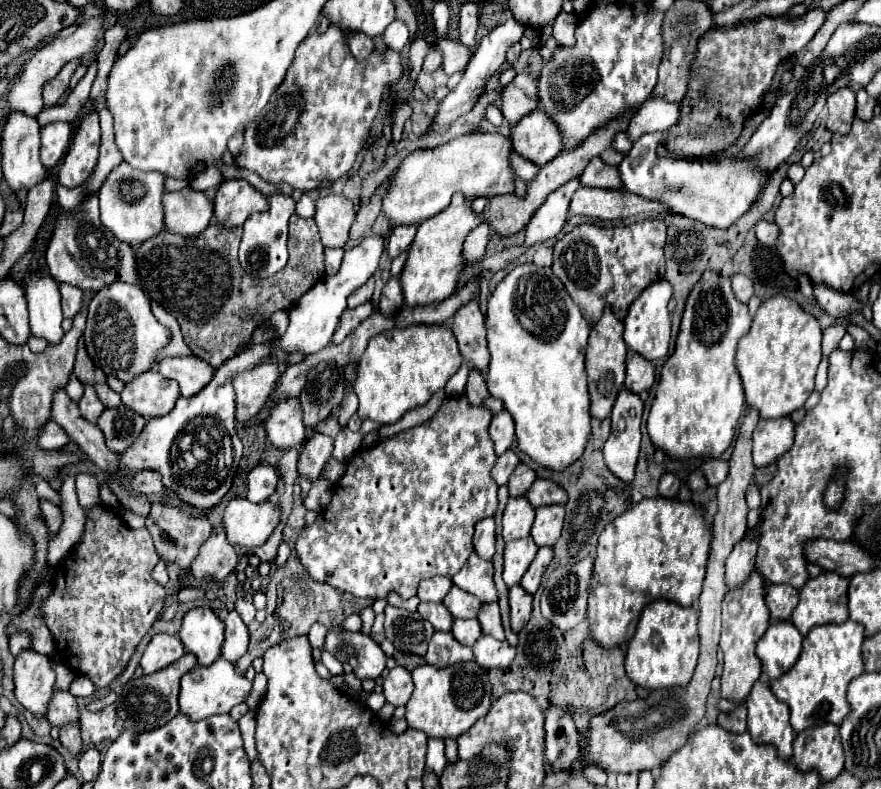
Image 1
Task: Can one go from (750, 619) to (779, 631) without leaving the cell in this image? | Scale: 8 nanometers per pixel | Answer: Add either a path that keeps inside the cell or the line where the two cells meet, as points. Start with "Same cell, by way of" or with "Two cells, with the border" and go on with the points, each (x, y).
Two cells, with the border (763, 676), (762, 663), (760, 662), (758, 656), (756, 656), (755, 649), (758, 640), (760, 640), (760, 638), (764, 636), (771, 621)

